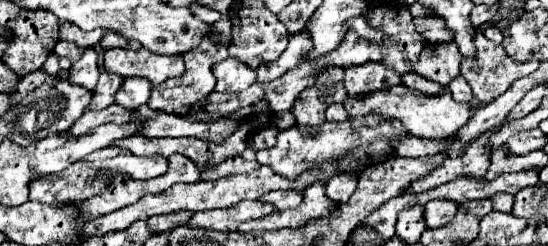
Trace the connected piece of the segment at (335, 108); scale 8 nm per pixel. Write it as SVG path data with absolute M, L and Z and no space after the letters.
M334 103L334 105L330 105L328 111L326 111L326 119L328 119L328 121L334 121L334 123L342 123L342 121L346 121L348 117L346 117L346 109L344 109L344 105L342 105L342 103Z

